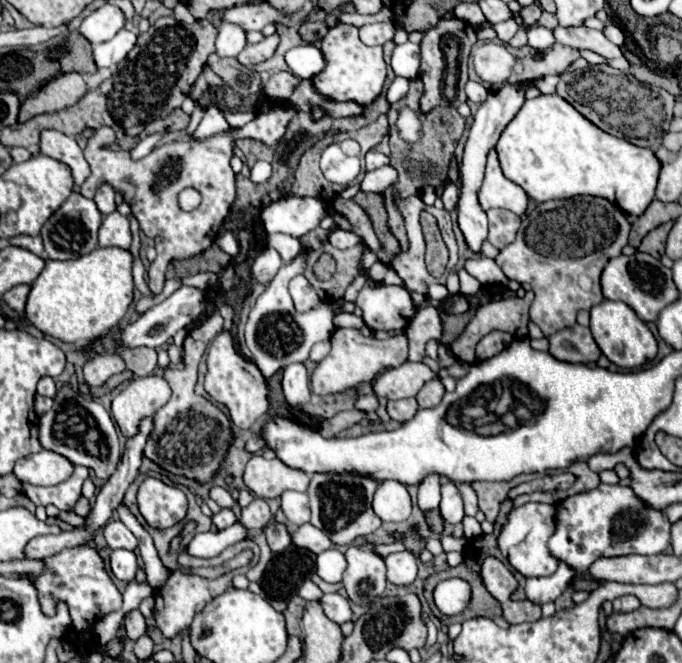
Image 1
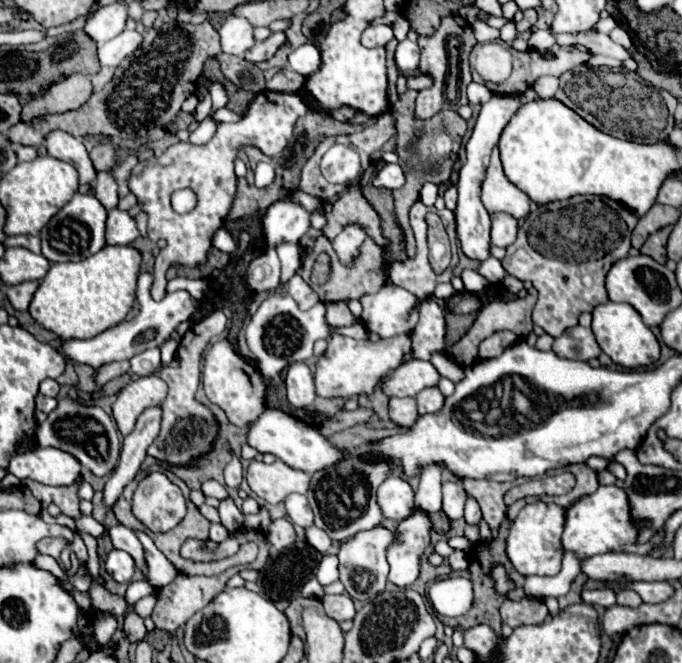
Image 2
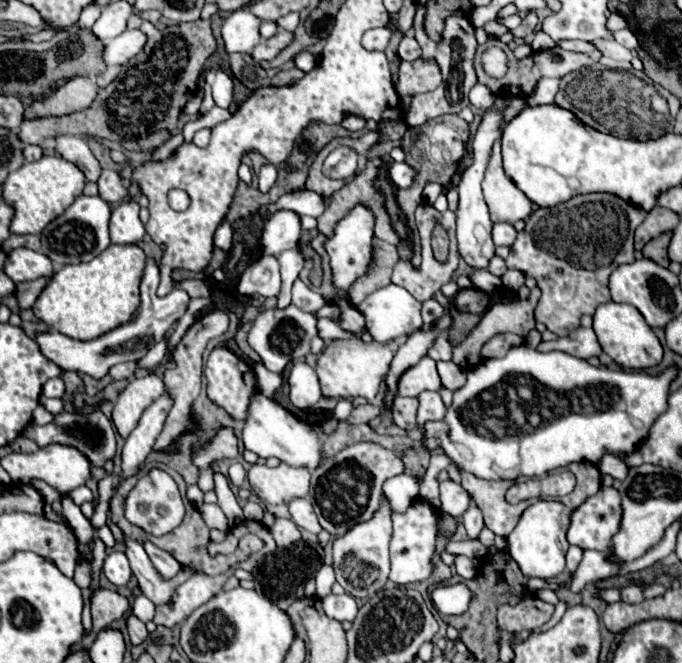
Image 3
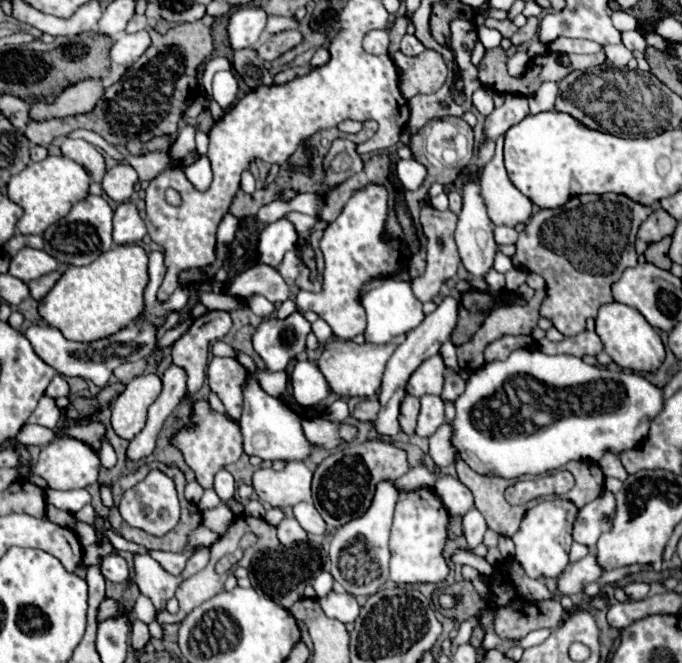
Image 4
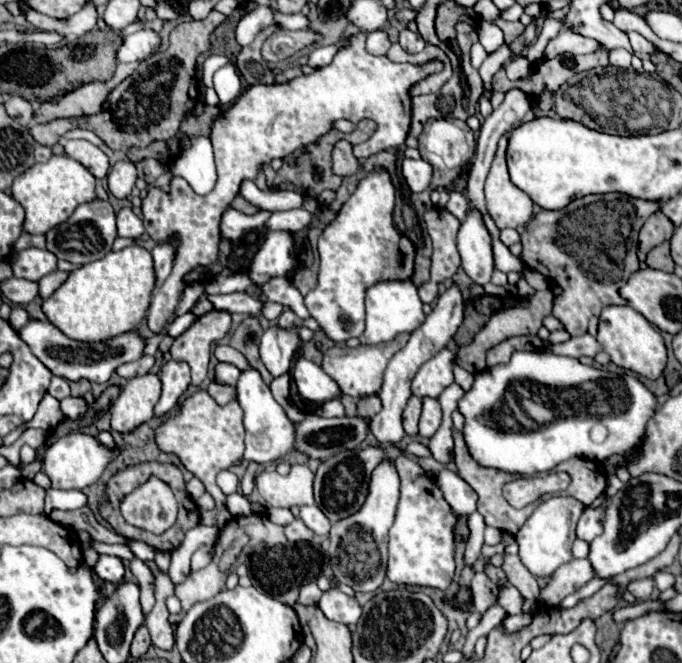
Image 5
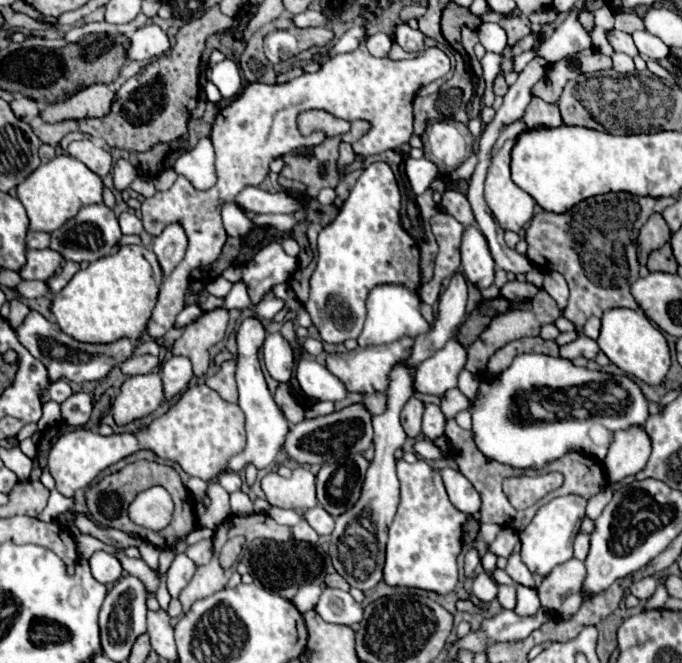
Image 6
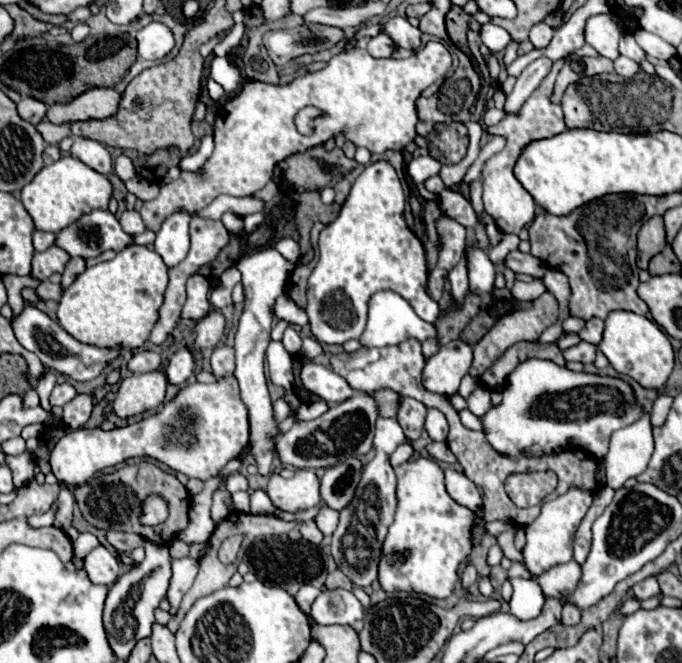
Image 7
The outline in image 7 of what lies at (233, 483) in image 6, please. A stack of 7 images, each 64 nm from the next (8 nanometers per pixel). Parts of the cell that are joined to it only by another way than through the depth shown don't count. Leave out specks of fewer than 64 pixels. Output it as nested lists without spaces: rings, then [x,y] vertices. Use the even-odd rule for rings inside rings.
[[[240,472],[230,474],[230,476],[228,476],[228,482],[226,482],[226,490],[228,490],[228,492],[248,490],[248,480],[246,480],[246,476],[242,476]]]

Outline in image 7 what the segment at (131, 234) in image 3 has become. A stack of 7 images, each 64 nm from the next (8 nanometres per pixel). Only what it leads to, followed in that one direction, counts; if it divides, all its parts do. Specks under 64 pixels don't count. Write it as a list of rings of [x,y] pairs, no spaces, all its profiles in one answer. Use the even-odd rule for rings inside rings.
[[[126,210],[126,212],[122,212],[120,224],[122,224],[124,232],[128,232],[128,234],[132,234],[132,236],[142,234],[142,232],[146,230],[146,228],[144,228],[144,220],[142,220],[142,216],[140,216],[138,210]]]

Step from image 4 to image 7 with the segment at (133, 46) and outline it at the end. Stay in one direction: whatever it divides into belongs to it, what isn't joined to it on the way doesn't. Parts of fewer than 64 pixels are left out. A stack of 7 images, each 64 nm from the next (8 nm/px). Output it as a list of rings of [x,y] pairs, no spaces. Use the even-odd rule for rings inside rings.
[[[150,22],[138,34],[138,56],[144,60],[164,60],[176,46],[174,34],[160,22]]]

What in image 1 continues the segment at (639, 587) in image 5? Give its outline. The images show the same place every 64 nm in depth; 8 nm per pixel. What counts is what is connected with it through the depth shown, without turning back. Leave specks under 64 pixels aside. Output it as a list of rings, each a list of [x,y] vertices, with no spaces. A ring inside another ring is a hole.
[[[620,596],[612,604],[614,604],[614,612],[632,612],[640,608],[640,600],[636,600],[636,596]]]

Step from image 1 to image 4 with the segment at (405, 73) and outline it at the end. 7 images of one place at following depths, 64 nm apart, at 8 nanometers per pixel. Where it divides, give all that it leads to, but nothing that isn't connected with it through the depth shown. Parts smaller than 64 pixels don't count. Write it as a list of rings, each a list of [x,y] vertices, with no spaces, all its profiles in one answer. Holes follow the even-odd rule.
[[[404,34],[402,42],[400,42],[400,50],[406,56],[416,56],[416,54],[420,54],[424,50],[424,44],[414,34]]]

